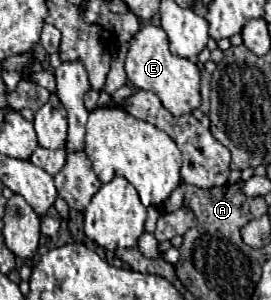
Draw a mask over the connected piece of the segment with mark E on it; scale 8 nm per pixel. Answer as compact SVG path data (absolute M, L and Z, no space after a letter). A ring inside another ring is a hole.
M145 26L131 40L131 48L127 52L125 70L129 82L139 90L149 90L159 96L163 106L171 114L189 114L201 106L201 74L195 62L187 58L173 56L169 52L169 40L161 26Z

